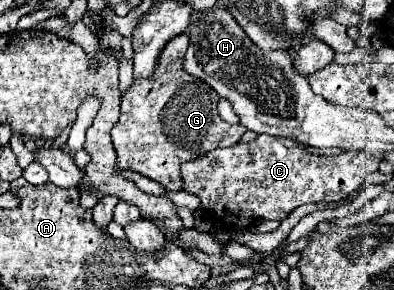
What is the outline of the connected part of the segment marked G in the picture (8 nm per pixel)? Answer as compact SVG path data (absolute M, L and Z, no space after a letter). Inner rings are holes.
M185 33L177 35L175 39L171 39L165 45L165 49L161 51L159 63L157 63L157 71L153 73L153 79L135 79L131 89L123 95L119 121L111 129L111 139L113 139L115 151L117 151L117 167L125 169L125 171L137 171L137 173L165 185L169 191L183 189L183 179L181 179L183 161L205 155L213 147L235 145L241 139L241 135L247 131L241 123L231 125L231 123L223 121L217 113L217 103L221 97L213 91L213 87L209 87L207 83L189 75L183 69L183 59L185 59L187 47L189 47L189 37Z

